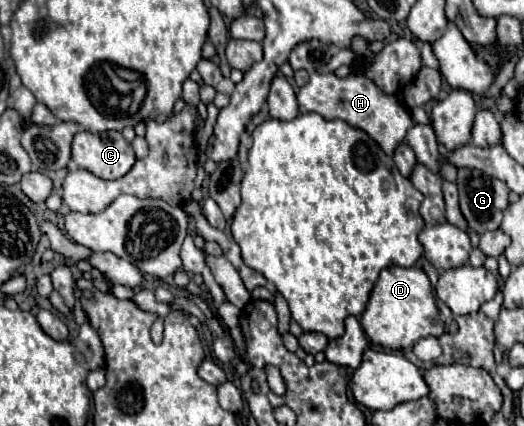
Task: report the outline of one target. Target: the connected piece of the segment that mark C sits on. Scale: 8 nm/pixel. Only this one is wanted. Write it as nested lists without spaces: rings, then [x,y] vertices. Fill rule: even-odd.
[[[77,132],[73,138],[73,162],[103,180],[117,180],[125,176],[133,164],[135,154],[121,132]]]

